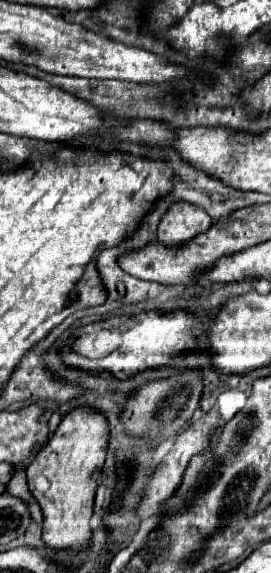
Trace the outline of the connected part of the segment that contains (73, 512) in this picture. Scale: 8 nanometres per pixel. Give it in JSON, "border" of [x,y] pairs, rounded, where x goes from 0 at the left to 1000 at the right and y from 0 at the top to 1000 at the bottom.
{"border":[[[343,710],[262,714],[203,749],[173,780],[100,818],[107,860],[159,892],[159,941],[181,955],[306,958],[336,944],[328,906],[343,899],[343,871],[358,836],[387,812],[402,777],[395,728]]]}

